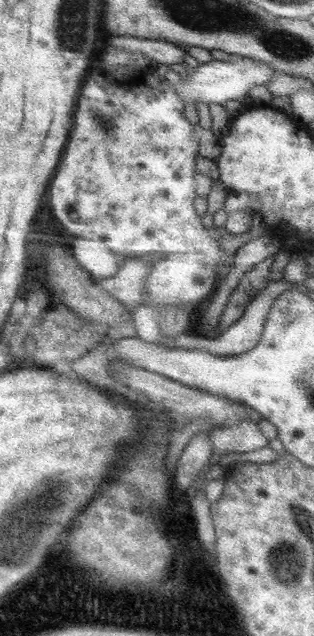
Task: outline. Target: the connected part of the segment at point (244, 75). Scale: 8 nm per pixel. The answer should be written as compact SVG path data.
M234 56L227 60L214 59L207 63L200 63L193 70L190 78L182 78L181 83L172 87L182 96L185 103L219 103L224 106L228 101L239 101L249 96L255 85L265 85L280 71L272 65L264 65L261 61L244 56Z

